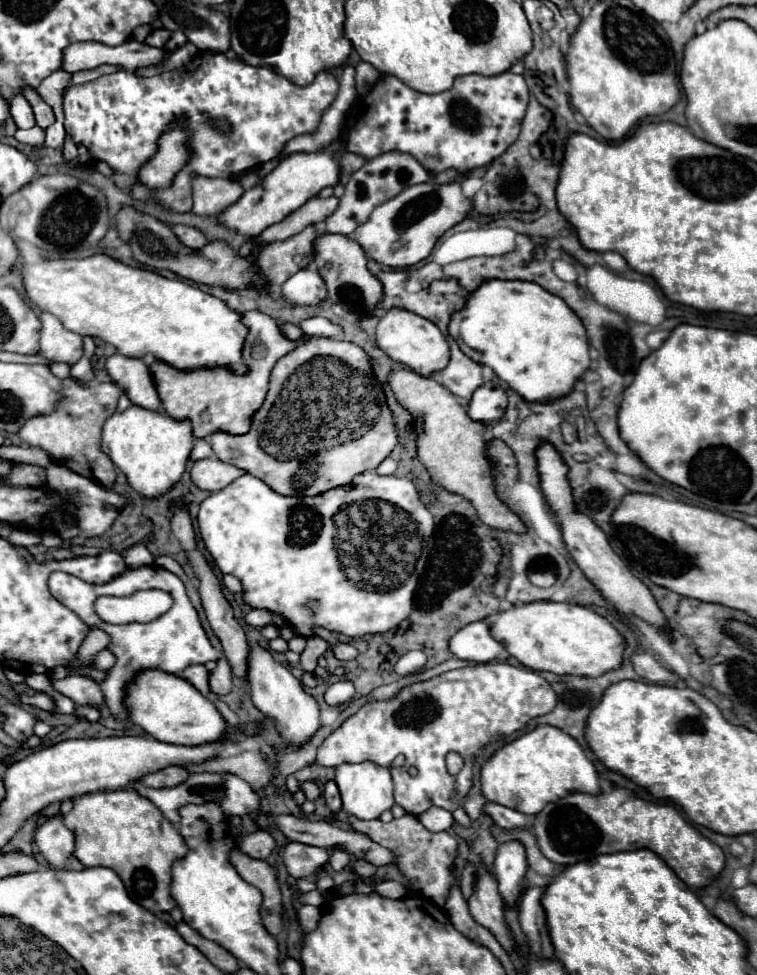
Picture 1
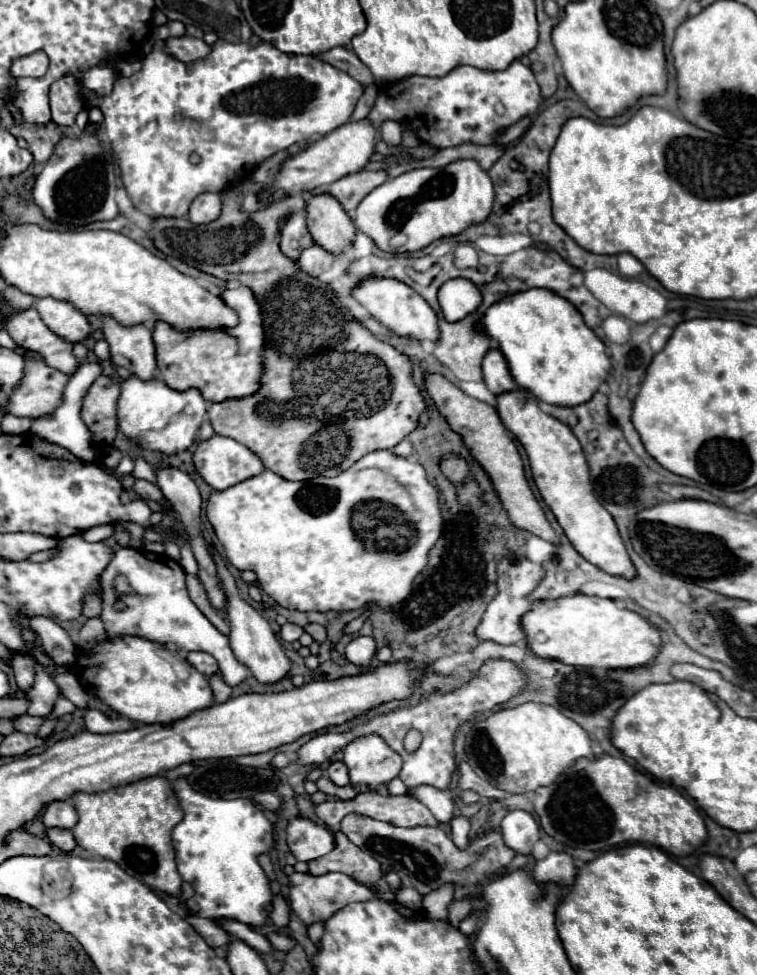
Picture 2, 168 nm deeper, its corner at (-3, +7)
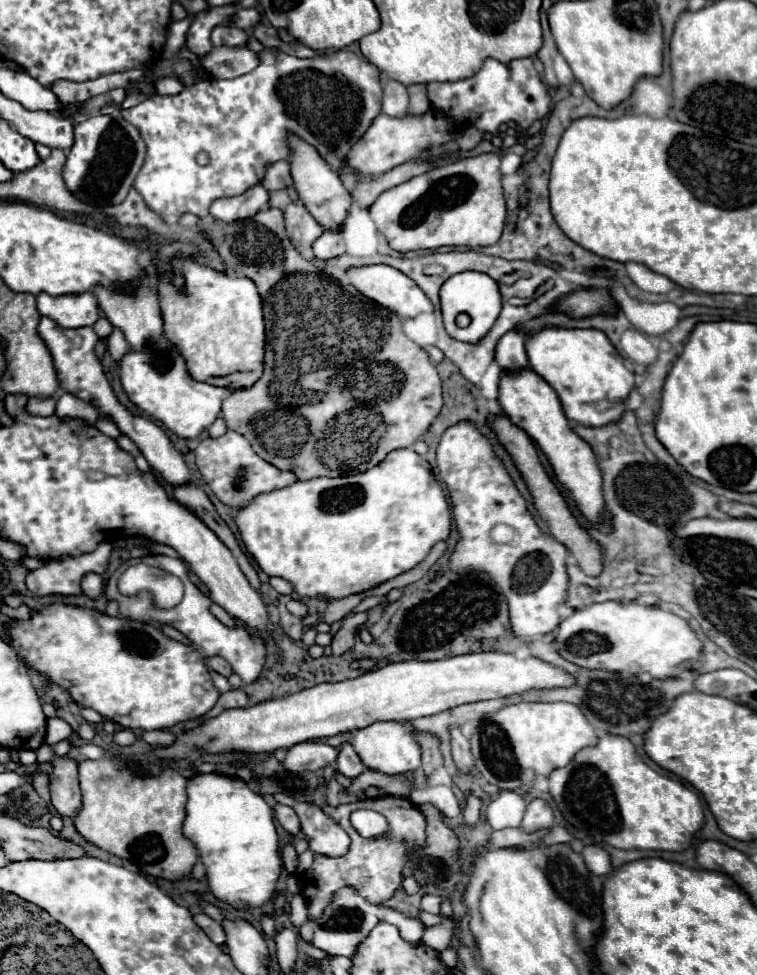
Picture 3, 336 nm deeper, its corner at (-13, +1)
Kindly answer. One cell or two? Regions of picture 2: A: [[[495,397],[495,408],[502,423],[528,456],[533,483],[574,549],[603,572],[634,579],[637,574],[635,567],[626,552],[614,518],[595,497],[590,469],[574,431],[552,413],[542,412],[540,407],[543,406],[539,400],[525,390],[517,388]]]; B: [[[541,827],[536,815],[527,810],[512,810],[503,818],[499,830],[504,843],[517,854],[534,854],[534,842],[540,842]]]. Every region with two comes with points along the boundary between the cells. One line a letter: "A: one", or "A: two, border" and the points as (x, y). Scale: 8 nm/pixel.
A: one
B: one

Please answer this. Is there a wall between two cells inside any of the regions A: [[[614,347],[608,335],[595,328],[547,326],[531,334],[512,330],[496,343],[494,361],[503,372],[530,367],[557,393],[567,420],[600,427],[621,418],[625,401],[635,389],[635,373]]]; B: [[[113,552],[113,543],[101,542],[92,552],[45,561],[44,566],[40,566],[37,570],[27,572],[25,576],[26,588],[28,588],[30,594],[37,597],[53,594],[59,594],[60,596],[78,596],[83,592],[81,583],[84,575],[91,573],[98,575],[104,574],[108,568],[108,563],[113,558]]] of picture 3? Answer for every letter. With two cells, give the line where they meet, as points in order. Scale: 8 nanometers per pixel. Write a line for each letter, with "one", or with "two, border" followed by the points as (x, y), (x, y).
A: two, border (527, 334), (524, 339), (524, 348), (529, 366)
B: one

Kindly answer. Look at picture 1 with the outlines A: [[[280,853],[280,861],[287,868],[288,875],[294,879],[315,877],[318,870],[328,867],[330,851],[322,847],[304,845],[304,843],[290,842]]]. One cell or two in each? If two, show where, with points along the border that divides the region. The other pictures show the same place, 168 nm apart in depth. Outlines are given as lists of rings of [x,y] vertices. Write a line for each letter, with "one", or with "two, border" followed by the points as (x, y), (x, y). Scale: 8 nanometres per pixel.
A: one

